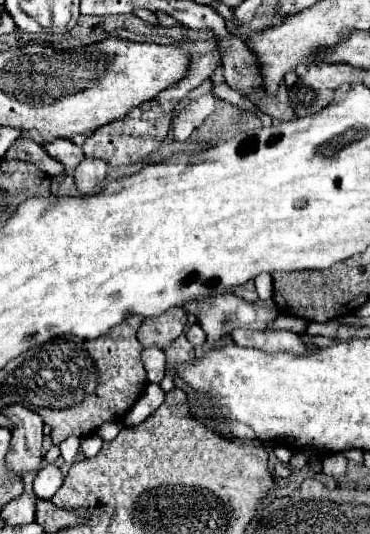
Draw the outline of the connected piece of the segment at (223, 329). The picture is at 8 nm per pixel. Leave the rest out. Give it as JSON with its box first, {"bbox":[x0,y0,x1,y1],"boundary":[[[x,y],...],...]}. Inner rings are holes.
{"bbox":[184,293,276,347],"boundary":[[[224,293],[202,303],[186,303],[184,309],[194,313],[200,321],[200,327],[206,331],[206,347],[216,347],[216,341],[224,335],[230,335],[232,329],[266,329],[266,323],[276,319],[276,311],[246,303],[244,299]]]}

